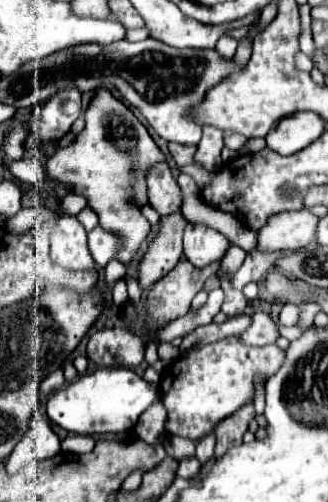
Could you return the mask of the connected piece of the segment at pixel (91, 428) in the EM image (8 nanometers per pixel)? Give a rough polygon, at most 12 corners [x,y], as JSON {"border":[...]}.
{"border":[[131,368],[77,376],[47,416],[85,436],[131,430],[153,384]]}

